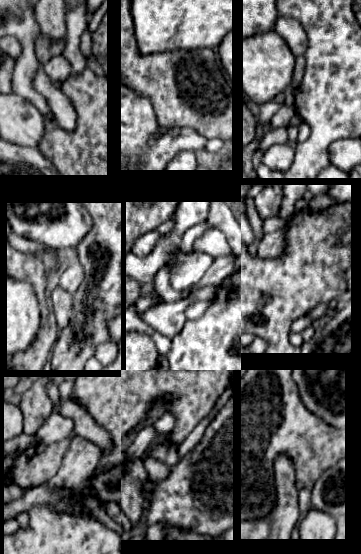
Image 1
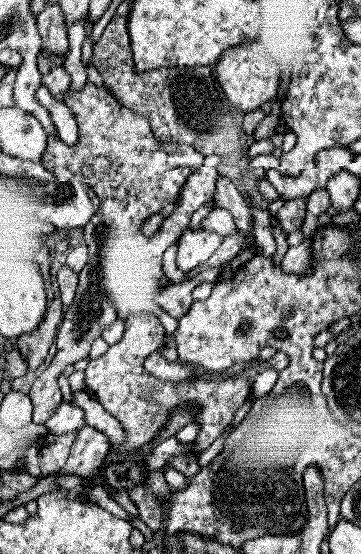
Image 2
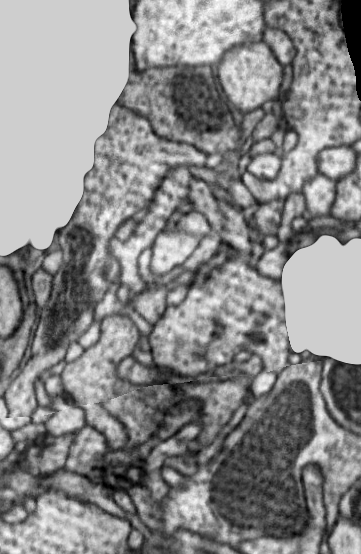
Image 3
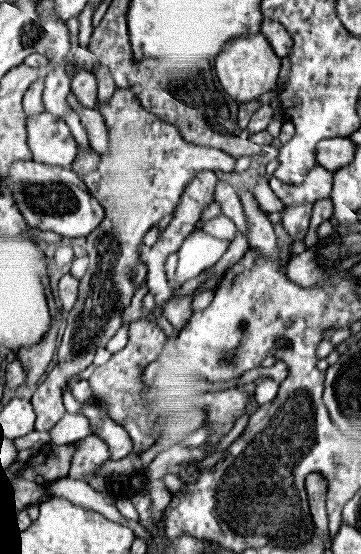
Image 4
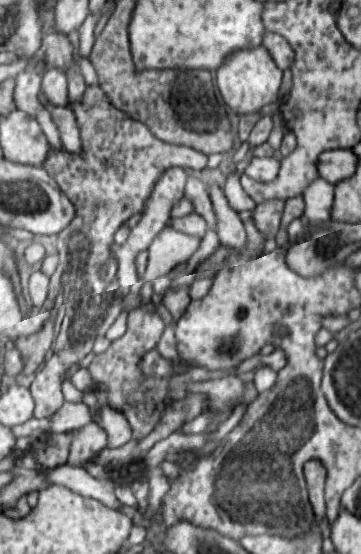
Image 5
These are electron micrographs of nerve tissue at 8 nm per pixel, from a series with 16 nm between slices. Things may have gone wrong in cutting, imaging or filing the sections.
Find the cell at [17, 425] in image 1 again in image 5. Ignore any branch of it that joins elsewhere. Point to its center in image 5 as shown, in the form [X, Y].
[15, 407]

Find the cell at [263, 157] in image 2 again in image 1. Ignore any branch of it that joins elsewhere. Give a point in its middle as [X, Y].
[279, 158]

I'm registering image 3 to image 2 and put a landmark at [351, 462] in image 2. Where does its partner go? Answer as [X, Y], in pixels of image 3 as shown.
[350, 462]

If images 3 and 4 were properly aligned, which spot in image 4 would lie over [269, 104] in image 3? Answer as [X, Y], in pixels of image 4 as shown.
[266, 95]

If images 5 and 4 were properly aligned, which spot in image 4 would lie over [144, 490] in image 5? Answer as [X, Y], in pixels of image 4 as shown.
[145, 502]

